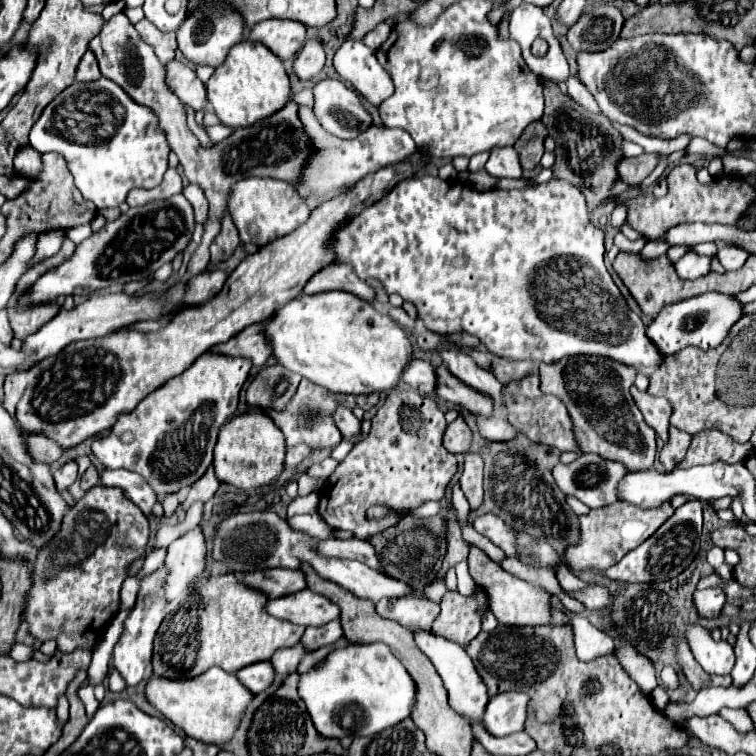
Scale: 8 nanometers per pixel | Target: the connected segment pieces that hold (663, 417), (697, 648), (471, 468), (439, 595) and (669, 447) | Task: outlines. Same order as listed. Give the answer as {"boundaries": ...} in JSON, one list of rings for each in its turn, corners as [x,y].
{"boundaries":[[[[632,386],[632,396],[634,396],[640,412],[644,414],[646,424],[652,426],[656,430],[656,434],[660,436],[660,440],[666,444],[668,428],[670,428],[670,414],[672,414],[670,402],[666,398],[650,396],[648,392],[640,392],[636,386]]],[[[690,624],[686,628],[686,640],[698,664],[710,674],[730,674],[734,668],[734,650],[726,640],[714,642],[708,630],[700,624]]],[[[476,452],[464,454],[464,474],[462,474],[462,488],[470,502],[470,508],[476,510],[482,504],[482,456]]],[[[434,582],[432,586],[428,586],[426,588],[426,596],[432,600],[432,602],[442,602],[442,598],[444,598],[444,594],[446,594],[446,588],[444,588],[444,582]]],[[[670,428],[670,440],[668,444],[660,450],[660,462],[664,464],[664,468],[670,472],[678,462],[682,462],[686,450],[690,446],[690,434],[680,432],[676,428]]]]}

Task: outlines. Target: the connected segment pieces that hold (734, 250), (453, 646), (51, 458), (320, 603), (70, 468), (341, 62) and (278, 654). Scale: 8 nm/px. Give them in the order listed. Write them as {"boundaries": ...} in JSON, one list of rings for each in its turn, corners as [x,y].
{"boundaries":[[[[724,246],[718,250],[718,260],[726,270],[740,270],[748,256],[750,252],[742,250],[740,246]]],[[[414,632],[416,638],[416,646],[428,656],[428,660],[434,664],[436,672],[440,674],[444,688],[448,692],[448,702],[450,708],[456,710],[458,714],[462,714],[464,718],[468,718],[470,722],[482,722],[482,714],[486,708],[486,702],[490,700],[486,684],[482,682],[478,670],[474,670],[474,662],[470,660],[470,656],[466,654],[464,648],[460,648],[456,642],[450,642],[442,636],[434,636],[430,632]]],[[[26,434],[24,442],[26,442],[26,450],[30,450],[30,456],[36,462],[52,464],[52,462],[60,460],[64,454],[64,450],[54,440],[50,440],[42,434]]],[[[302,590],[284,598],[268,600],[266,610],[276,618],[290,620],[292,624],[302,626],[322,626],[340,618],[338,606],[312,590]]],[[[75,460],[64,462],[62,466],[54,468],[54,484],[56,484],[56,490],[62,492],[62,490],[68,489],[78,477],[78,465]]],[[[346,40],[336,50],[334,68],[372,106],[380,106],[394,94],[390,74],[376,62],[374,50],[364,46],[360,40]]],[[[296,644],[296,646],[292,646],[292,648],[280,648],[280,650],[276,650],[274,656],[270,658],[270,664],[274,666],[276,676],[284,678],[286,674],[292,674],[304,654],[306,654],[306,652],[302,650],[300,644]]]]}

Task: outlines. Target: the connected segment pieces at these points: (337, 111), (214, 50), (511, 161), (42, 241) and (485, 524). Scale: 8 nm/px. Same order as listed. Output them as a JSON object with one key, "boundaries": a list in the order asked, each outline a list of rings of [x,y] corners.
{"boundaries":[[[[336,78],[318,80],[314,92],[314,116],[328,134],[336,134],[342,140],[352,140],[364,132],[372,118],[358,100],[358,94],[346,88]]],[[[196,6],[176,32],[178,48],[192,64],[220,66],[228,50],[244,38],[244,22],[236,10],[218,10],[218,6]]],[[[494,148],[486,162],[486,172],[494,178],[522,178],[522,166],[514,148]]],[[[46,232],[46,234],[38,234],[38,246],[34,252],[34,258],[30,260],[30,266],[54,256],[64,242],[64,232]]],[[[490,512],[480,514],[472,522],[472,526],[474,526],[476,532],[480,532],[488,540],[492,540],[500,550],[504,550],[506,556],[514,556],[516,554],[514,530],[510,530],[510,526],[506,522],[502,522],[502,518],[498,518],[496,514],[490,514]]]]}

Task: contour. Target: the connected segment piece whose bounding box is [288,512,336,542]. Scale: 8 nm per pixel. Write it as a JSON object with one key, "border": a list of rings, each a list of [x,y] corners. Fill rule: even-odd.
{"border":[[[304,514],[304,516],[294,516],[288,520],[292,528],[296,530],[304,530],[306,534],[310,534],[316,542],[322,542],[326,538],[332,538],[336,534],[336,530],[332,526],[328,526],[320,514]]]}

